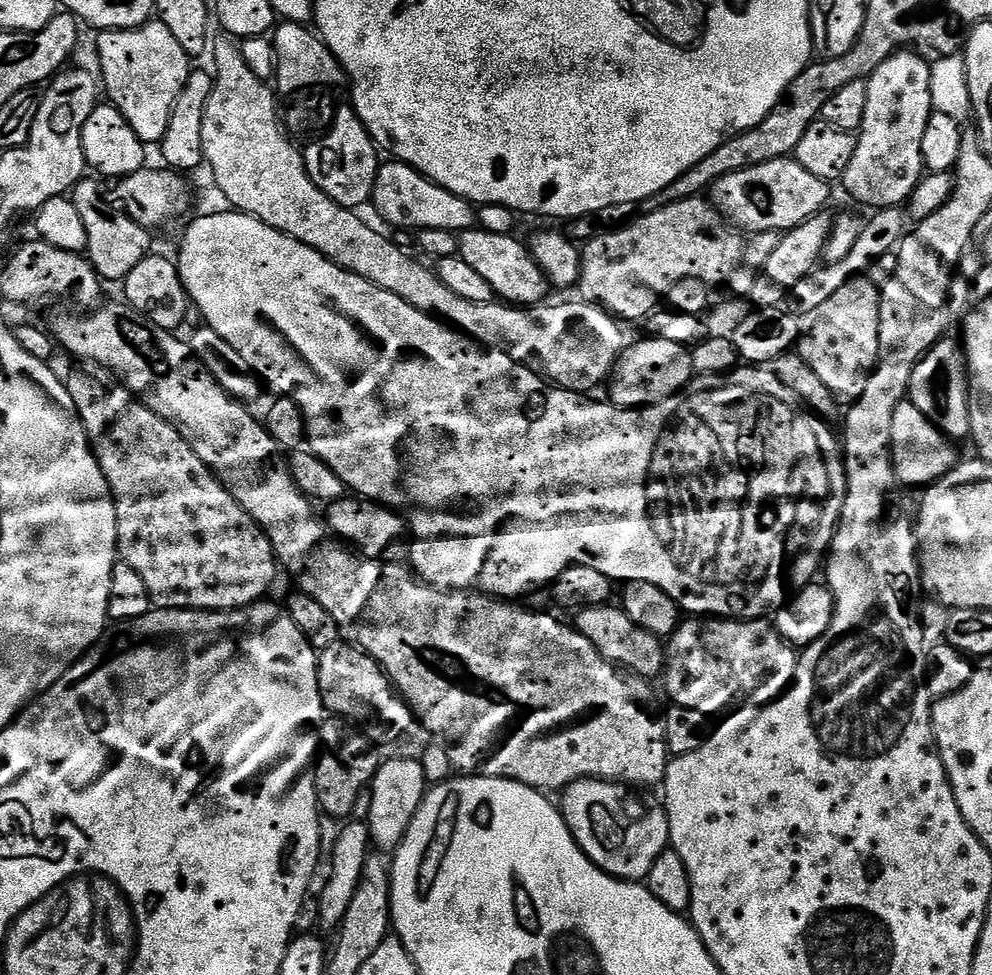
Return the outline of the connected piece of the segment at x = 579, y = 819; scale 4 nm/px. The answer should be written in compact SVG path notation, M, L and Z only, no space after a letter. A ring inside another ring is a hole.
M575 780L563 789L558 807L576 845L596 867L618 880L644 882L650 866L658 862L658 854L669 847L668 816L663 803L640 801L632 792L635 791L629 785L611 780Z

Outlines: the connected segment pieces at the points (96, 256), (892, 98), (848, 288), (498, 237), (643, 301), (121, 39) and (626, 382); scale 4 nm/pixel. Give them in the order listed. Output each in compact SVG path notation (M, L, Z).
M85 178L78 181L70 193L70 199L74 202L78 214L82 214L82 223L86 225L86 258L92 263L92 269L98 273L101 281L122 282L128 277L130 270L134 270L134 266L138 266L138 262L142 262L142 258L149 255L151 248L148 247L151 246L152 240L148 236L151 235L149 229L134 222L134 218L127 216L123 208L111 199L103 200L104 192L99 184L101 181L96 180Z
M897 50L892 55L885 58L877 68L872 71L872 75L868 77L868 89L866 90L866 114L862 118L856 136L856 149L854 150L854 158L850 158L850 166L846 166L842 177L842 185L857 200L860 204L865 204L866 207L872 208L868 210L879 210L882 208L900 208L907 205L909 197L912 196L912 191L916 189L920 177L925 175L924 159L922 158L922 134L926 130L926 122L933 114L932 99L930 98L930 64L926 59L923 60L920 56L915 56L915 51L912 50Z
M871 278L848 280L818 310L803 317L798 341L798 354L826 382L832 395L840 402L856 400L866 390L868 375L878 358L878 318L881 289Z
M473 226L468 231L459 233L458 255L481 278L486 278L486 282L490 282L493 293L501 301L513 306L536 306L547 297L544 295L550 292L548 278L529 252L527 243L523 239L515 238L512 234L494 234L479 226Z
M704 198L679 200L664 208L648 210L645 216L638 217L633 224L628 224L617 232L604 232L601 236L594 236L587 241L588 245L583 245L580 253L579 299L583 303L604 309L621 321L643 321L651 316L657 311L659 304L656 303L659 300L661 303L662 297L667 293L668 285L682 278L698 278L709 286L723 285L737 267L745 248L745 241L740 240L741 233L729 227L724 217Z
M149 22L141 28L104 30L97 36L100 36L96 40L96 48L100 51L99 75L106 96L108 92L107 99L112 107L124 115L134 134L138 134L145 146L159 145L170 126L172 107L176 105L176 99L180 97L180 91L190 75L190 57L186 50L182 50L182 46L178 46L178 38L174 38L174 34L170 34L170 30L166 30L166 26L159 22Z
M643 338L637 344L629 343L612 367L607 381L607 399L618 408L645 408L647 404L660 404L666 398L681 392L693 379L691 351L678 342Z

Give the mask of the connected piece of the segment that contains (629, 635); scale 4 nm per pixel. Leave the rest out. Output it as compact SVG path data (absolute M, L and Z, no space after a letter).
M611 603L596 604L592 608L582 608L575 613L574 627L589 640L602 654L604 660L635 674L640 678L658 677L665 671L665 645L661 637L642 630L625 614L623 607L612 608Z

